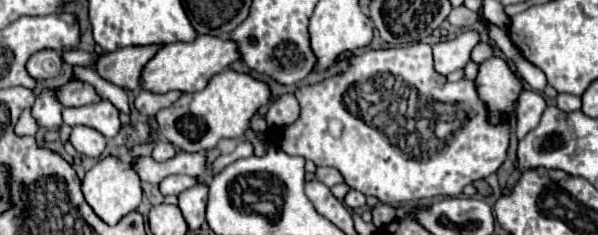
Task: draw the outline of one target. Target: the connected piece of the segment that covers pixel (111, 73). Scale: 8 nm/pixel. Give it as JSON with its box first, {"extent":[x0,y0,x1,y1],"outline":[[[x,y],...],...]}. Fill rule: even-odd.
{"extent":[98,45,162,89],"outline":[[[130,45],[106,53],[98,57],[98,75],[118,87],[136,89],[140,85],[142,69],[160,49],[162,45]]]}

